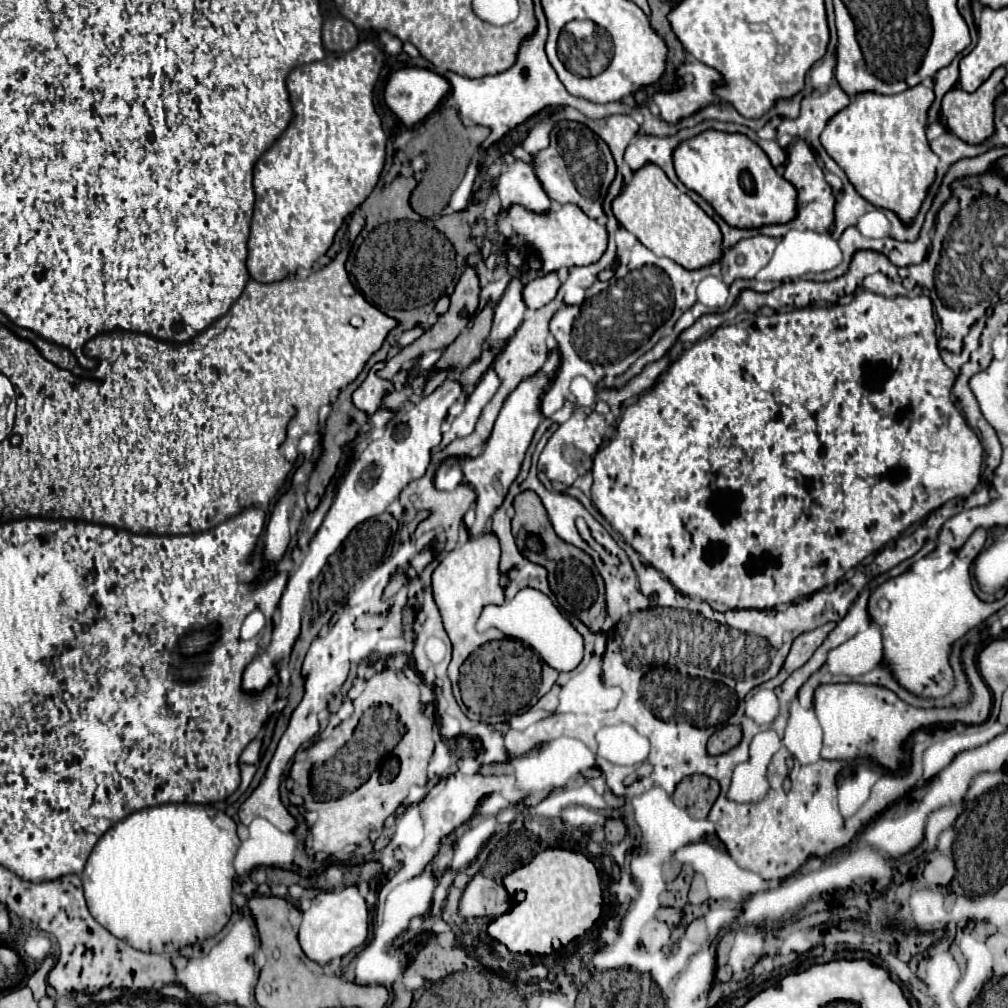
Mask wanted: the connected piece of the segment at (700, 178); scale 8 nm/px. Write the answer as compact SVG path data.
M707 130L683 142L673 164L677 178L703 200L733 228L761 228L769 224L787 224L797 216L797 190L791 182L775 172L767 154L743 134L725 134Z

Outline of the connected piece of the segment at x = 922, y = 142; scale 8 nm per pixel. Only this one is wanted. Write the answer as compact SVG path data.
M923 84L893 96L857 94L851 106L831 118L823 130L823 146L843 168L849 182L877 208L889 208L905 226L911 226L935 180L937 158L929 148L925 128L935 96Z

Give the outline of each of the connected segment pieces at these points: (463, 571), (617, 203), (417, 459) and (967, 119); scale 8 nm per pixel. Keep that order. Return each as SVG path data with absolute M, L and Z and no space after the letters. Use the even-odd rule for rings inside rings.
M485 534L475 540L467 540L459 550L449 552L433 572L433 598L441 610L443 626L453 642L453 660L449 664L449 678L453 682L453 694L465 712L469 712L469 708L461 702L461 694L459 694L459 686L457 686L461 664L467 660L467 654L475 652L485 642L503 638L503 632L499 632L499 630L487 630L483 634L479 634L475 630L475 622L477 622L483 606L501 604L505 600L503 588L499 584L499 568L497 568L499 554L501 554L499 542L495 542L495 536Z
M647 164L633 174L631 184L627 184L613 200L613 214L619 224L635 234L643 246L653 250L653 254L665 256L685 270L711 266L723 256L723 236L719 226L655 164Z
M455 380L443 382L431 396L421 398L411 408L399 412L387 426L381 438L369 442L369 446L357 456L353 462L353 468L347 472L343 482L337 486L335 498L323 518L323 524L309 540L307 552L299 566L291 572L289 582L283 590L283 596L279 600L277 608L277 624L267 630L267 642L261 648L259 654L247 664L241 680L241 690L247 694L263 692L269 686L273 686L279 680L279 670L283 666L283 660L291 654L293 644L299 638L301 632L301 612L305 604L305 596L309 592L311 580L319 576L323 570L327 558L341 546L341 542L347 538L347 534L363 520L377 516L387 510L387 506L401 494L401 490L415 478L421 478L431 462L431 448L439 446L441 442L441 422L447 416L447 410L451 404L461 396L461 386Z
M999 68L991 74L991 78L987 82L983 82L983 86L979 86L979 90L967 94L961 88L953 88L945 94L943 98L943 106L941 112L945 116L945 122L949 126L949 130L959 136L963 142L967 144L983 144L987 138L991 138L995 134L995 100L999 96L997 86L1003 82L1005 78L1005 68Z

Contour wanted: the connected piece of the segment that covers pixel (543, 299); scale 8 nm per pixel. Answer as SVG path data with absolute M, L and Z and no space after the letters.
M549 272L545 276L537 276L533 278L525 290L523 290L523 298L527 302L527 306L531 310L537 310L541 306L545 306L547 302L551 302L557 294L561 286L561 280L559 280L559 274L557 272Z

